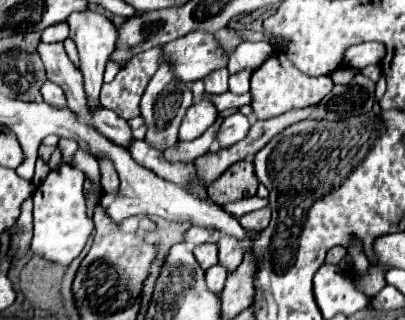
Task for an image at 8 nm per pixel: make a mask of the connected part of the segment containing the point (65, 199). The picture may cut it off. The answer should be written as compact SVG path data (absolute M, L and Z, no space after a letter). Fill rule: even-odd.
M78 148L72 156L72 164L60 164L58 170L52 170L42 186L34 192L34 238L32 238L32 252L42 254L50 262L58 262L62 266L68 266L86 246L88 236L94 230L92 210L96 204L96 196L92 194L88 200L84 200L82 194L82 184L84 184L84 174L98 184L100 180L100 170L98 170L98 160L92 156L90 150ZM82 172L84 174L82 174ZM86 206L88 206L88 216L86 216Z

